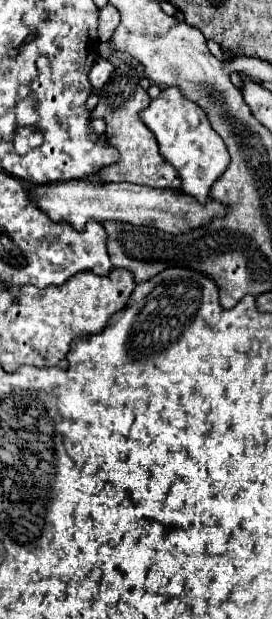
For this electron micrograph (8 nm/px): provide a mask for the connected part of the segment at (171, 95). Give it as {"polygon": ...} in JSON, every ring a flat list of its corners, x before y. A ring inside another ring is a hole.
{"polygon":[[167,87,157,99,151,101,147,109,141,111,143,123,153,131,161,155,179,171,183,181,183,193,205,203,211,185,223,175,229,165,229,153,223,139,211,129,203,111,197,109,193,101,187,101,179,89]]}

